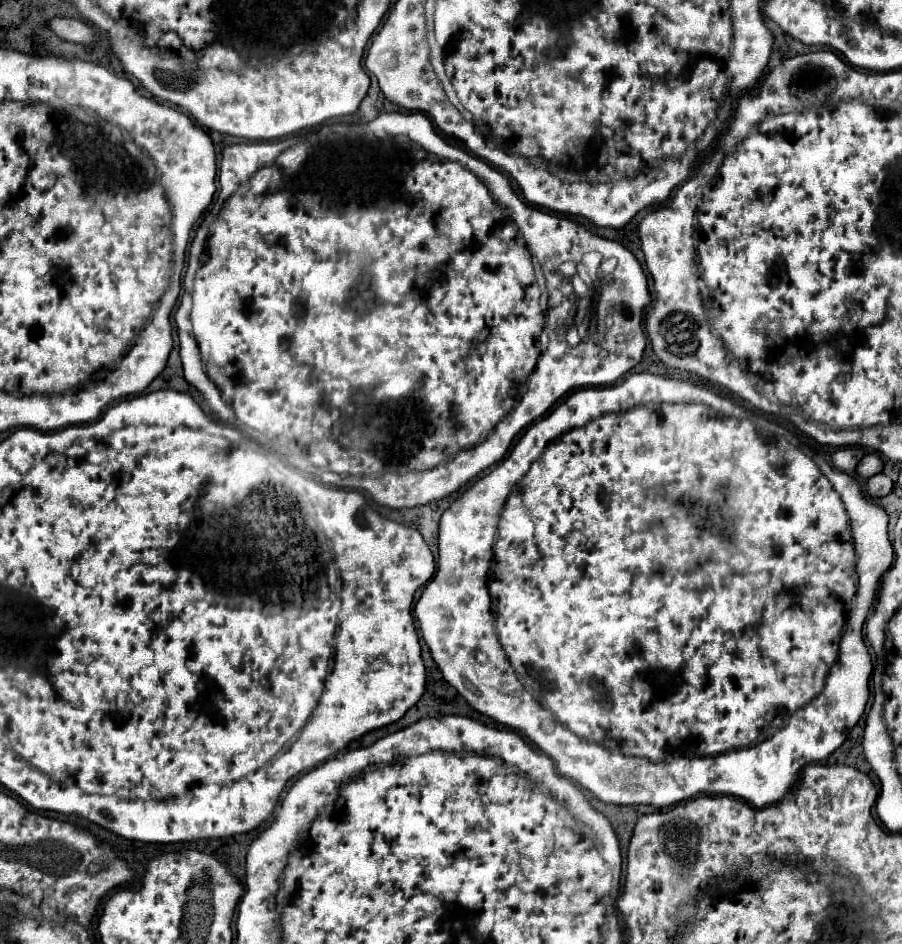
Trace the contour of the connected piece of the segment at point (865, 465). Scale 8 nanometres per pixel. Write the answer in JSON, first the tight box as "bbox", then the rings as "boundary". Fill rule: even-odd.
{"bbox":[856,454,884,478],"boundary":[[[866,454],[866,456],[860,460],[856,472],[858,472],[862,478],[870,478],[870,476],[882,472],[882,468],[884,468],[884,462],[880,460],[878,454]]]}

